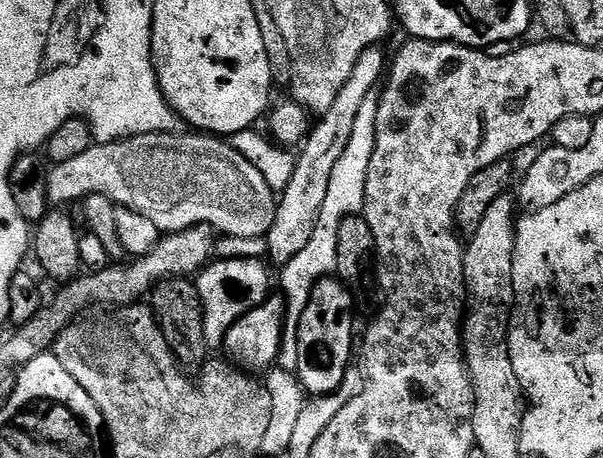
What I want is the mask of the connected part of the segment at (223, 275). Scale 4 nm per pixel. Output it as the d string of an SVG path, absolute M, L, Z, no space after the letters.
M257 258L218 259L205 266L195 283L201 296L206 342L210 347L222 347L229 328L238 318L244 318L254 306L260 306L270 295L269 274Z

